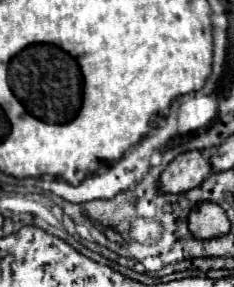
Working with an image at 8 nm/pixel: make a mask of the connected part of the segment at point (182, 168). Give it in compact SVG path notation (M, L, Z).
M186 151L178 155L160 175L160 189L168 193L184 193L200 185L212 173L208 157L202 151Z

